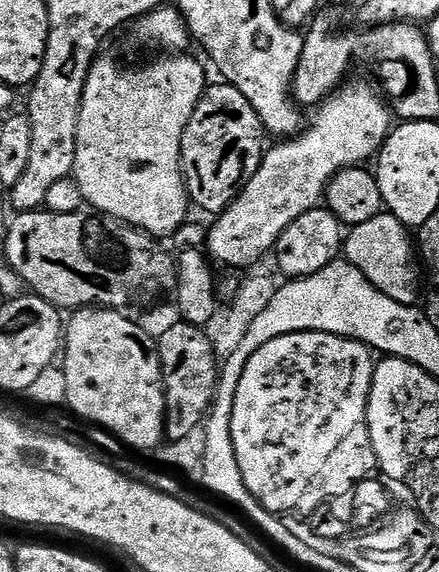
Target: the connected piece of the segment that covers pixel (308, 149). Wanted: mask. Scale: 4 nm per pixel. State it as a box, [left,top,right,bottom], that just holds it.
[207,80,394,271]

